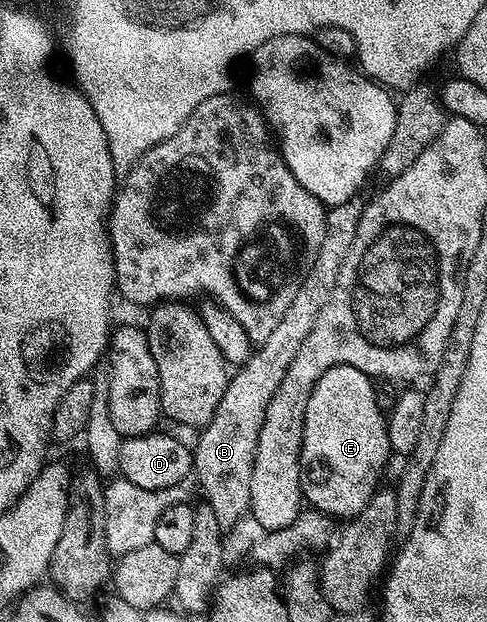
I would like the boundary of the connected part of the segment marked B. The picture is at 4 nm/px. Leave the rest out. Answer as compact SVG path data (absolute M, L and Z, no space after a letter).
M355 196L326 212L323 243L319 243L315 263L311 263L299 291L295 291L295 299L291 299L283 319L279 319L271 335L267 335L267 339L260 342L259 347L254 348L249 358L230 376L227 391L223 391L223 399L219 399L219 407L215 407L215 415L200 430L201 438L197 445L192 446L192 476L195 481L197 477L201 484L204 500L215 511L215 519L219 519L219 527L223 531L235 528L244 517L250 516L251 475L259 431L267 415L267 403L271 403L271 395L279 391L279 383L283 383L287 367L291 367L307 335L311 335L311 327L315 327L319 311L327 307L331 291L335 291L339 271L343 271L343 259L347 259L347 251L351 251L351 243L355 243L355 231L359 231L359 219L365 210L366 202L361 200L360 196Z

